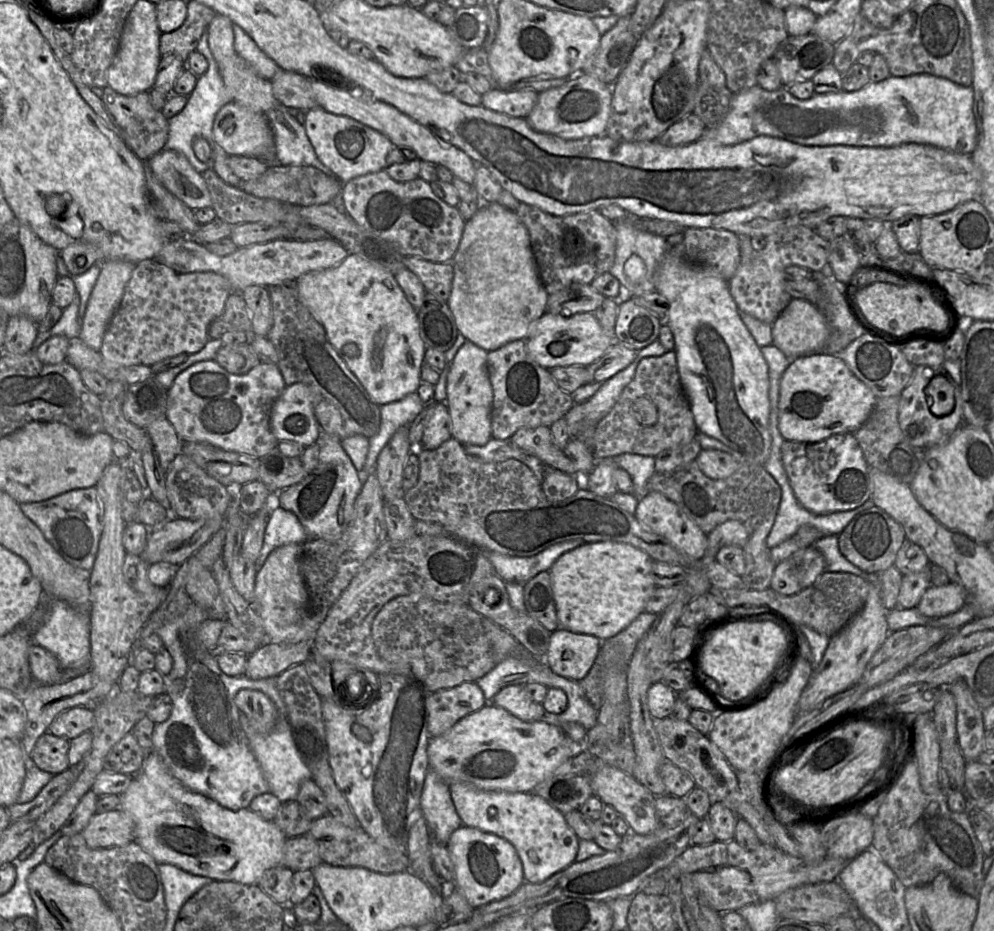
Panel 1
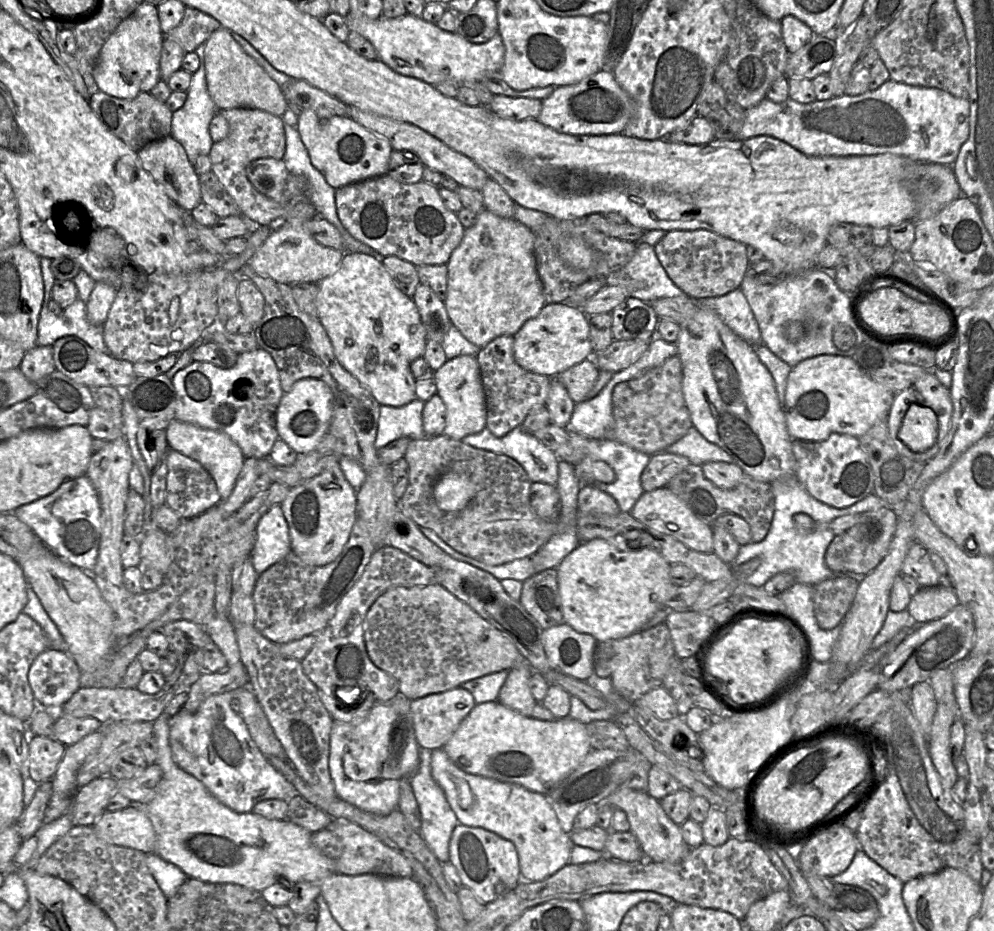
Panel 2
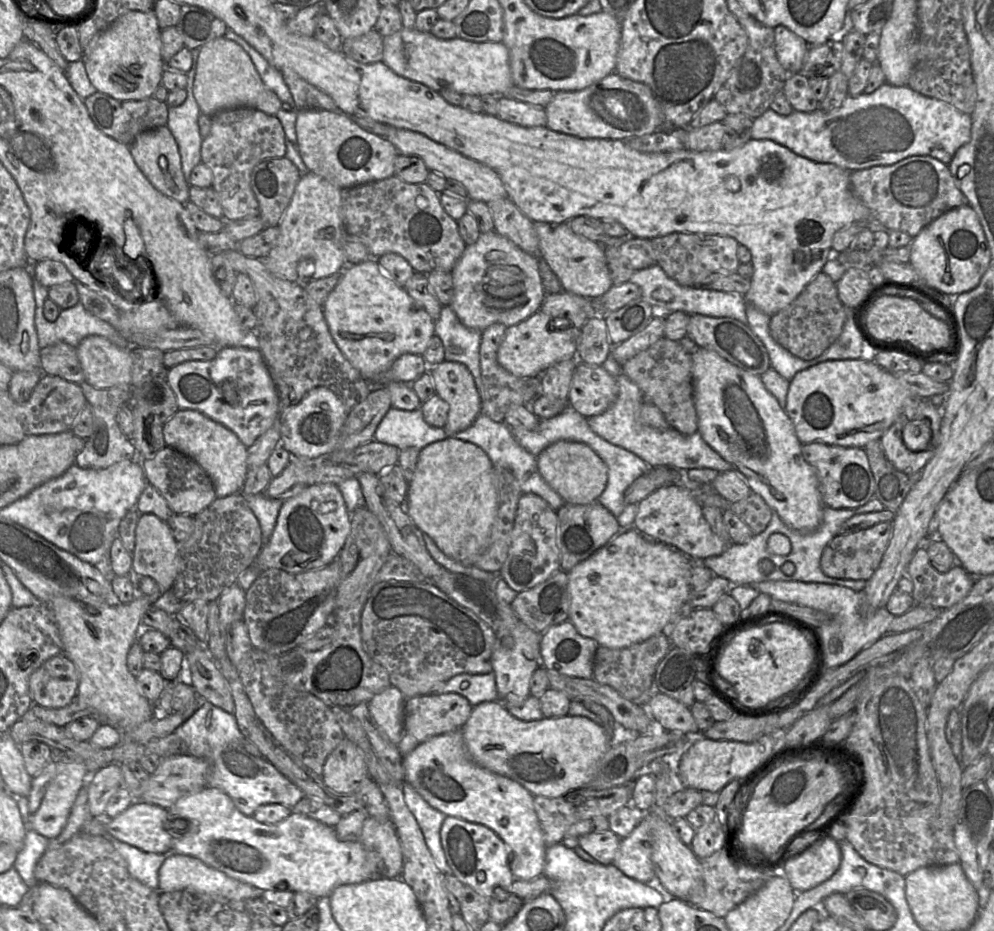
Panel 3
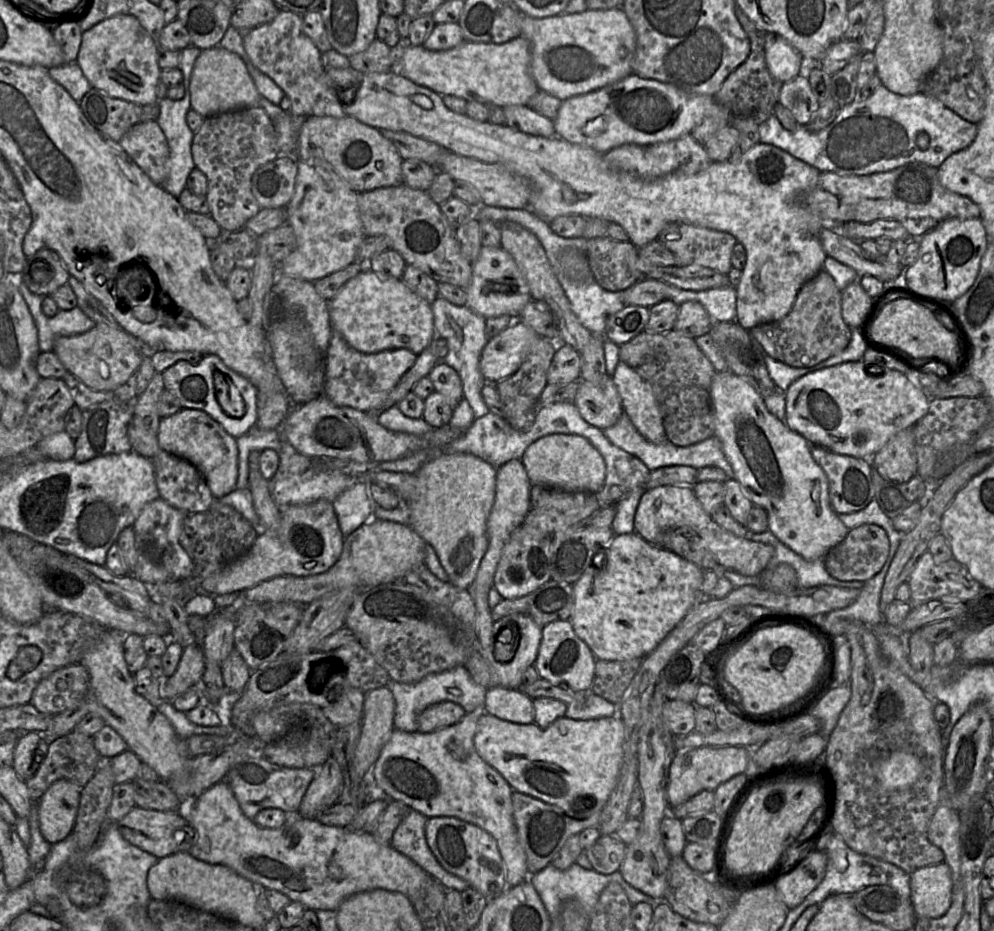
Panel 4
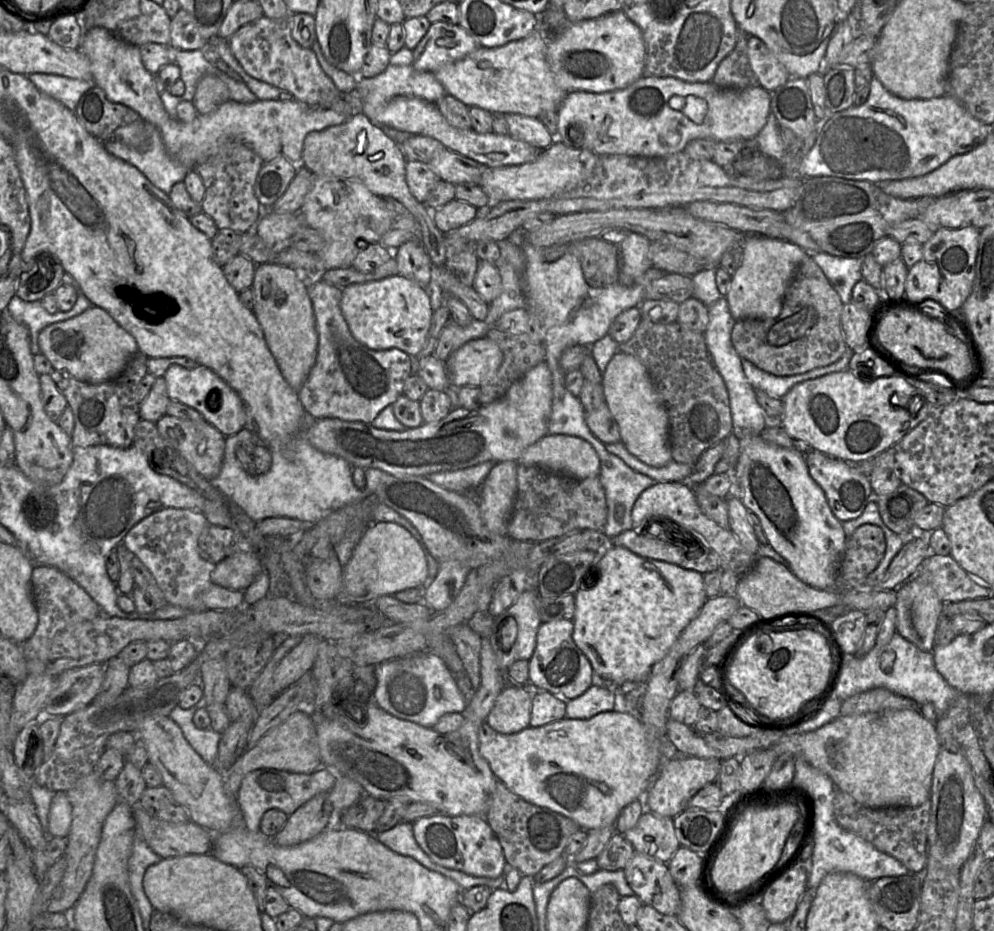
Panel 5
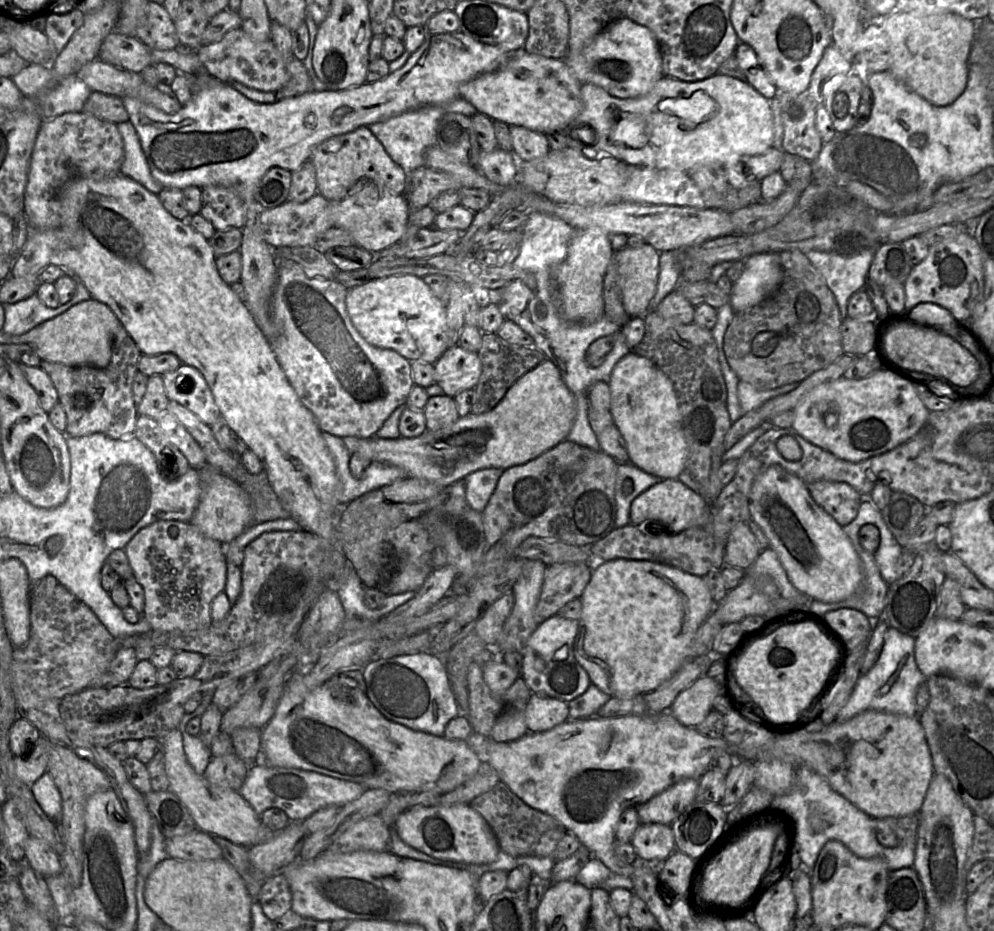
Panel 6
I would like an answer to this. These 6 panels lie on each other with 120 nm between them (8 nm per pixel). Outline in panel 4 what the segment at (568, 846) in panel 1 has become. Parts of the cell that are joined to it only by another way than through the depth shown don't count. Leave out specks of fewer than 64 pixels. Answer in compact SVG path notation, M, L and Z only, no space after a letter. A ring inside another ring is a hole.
M477 708L457 723L433 732L395 729L382 748L372 772L377 786L390 800L401 801L428 818L451 816L473 823L496 840L505 866L507 887L529 879L526 855L513 819L512 794L507 780L485 762L474 746L477 723L484 708Z

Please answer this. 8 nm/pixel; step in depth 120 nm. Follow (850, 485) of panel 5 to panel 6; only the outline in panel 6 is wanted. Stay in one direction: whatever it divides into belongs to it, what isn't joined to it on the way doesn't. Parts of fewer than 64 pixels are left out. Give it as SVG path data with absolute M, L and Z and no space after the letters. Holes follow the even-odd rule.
M826 480L807 485L814 501L840 526L846 526L856 518L864 497L852 486L844 482Z

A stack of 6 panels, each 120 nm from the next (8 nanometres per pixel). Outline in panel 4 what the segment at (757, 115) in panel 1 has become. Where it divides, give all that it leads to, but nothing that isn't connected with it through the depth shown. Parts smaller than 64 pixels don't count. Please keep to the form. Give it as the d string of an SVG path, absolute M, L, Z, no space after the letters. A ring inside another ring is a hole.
M882 84L869 98L862 100L857 97L855 101L841 108L835 119L818 132L811 132L801 125L796 130L789 131L781 125L774 113L758 125L760 143L776 146L820 172L832 172L841 176L865 176L887 172L912 162L939 168L949 156L969 147L976 138L977 130L977 124L964 120L936 98L924 93L898 95ZM921 132L930 138L926 149L917 145L917 136Z

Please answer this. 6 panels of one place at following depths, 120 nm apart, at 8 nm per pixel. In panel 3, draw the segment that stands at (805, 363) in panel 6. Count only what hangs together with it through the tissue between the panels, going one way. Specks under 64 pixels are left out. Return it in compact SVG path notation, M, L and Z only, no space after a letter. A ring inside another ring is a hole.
M820 272L792 303L771 316L769 329L773 339L790 353L803 360L813 360L840 336L846 316L846 306L839 298L836 282Z

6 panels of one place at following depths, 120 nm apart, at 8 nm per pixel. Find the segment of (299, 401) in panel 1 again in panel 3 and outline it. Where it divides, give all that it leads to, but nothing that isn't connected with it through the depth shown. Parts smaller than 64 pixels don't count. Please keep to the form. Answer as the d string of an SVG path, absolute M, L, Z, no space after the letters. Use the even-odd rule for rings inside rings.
M313 388L297 404L282 407L279 415L281 446L296 458L326 457L335 451L348 414L349 410L331 390Z

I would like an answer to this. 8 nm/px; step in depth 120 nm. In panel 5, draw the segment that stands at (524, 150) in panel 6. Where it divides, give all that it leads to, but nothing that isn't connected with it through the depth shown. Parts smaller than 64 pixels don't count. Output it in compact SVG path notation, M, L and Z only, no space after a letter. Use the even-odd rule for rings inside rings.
M507 113L504 116L509 127L509 134L513 138L527 142L541 151L555 142L539 117L515 113Z

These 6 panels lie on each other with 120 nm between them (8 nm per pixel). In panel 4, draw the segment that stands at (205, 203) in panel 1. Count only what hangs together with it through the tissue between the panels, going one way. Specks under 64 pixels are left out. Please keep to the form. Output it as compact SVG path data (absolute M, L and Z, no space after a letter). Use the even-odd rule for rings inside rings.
M156 121L132 126L119 144L155 184L162 185L168 176L169 146Z

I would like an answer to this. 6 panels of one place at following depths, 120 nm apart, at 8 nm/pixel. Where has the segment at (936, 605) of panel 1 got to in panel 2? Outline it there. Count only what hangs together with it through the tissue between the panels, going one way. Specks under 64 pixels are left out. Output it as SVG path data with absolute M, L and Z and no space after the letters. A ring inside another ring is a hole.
M927 587L911 597L907 610L915 623L926 624L944 617L959 603L952 587Z

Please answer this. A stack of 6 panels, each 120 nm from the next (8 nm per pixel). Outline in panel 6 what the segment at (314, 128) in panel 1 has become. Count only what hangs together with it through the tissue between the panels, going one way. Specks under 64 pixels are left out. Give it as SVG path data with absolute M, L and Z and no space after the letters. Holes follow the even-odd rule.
M363 125L326 139L313 149L309 161L316 171L318 193L329 201L345 197L348 190L361 178L374 179L383 183L391 192L404 196L406 173L392 160L368 126Z

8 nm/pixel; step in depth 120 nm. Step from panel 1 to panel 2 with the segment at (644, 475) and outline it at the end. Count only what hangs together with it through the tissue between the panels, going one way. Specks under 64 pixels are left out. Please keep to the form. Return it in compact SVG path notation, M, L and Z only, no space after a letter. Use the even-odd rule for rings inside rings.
M569 431L569 435L572 448L587 448L588 457L604 461L614 470L616 479L613 483L595 484L595 486L612 496L621 512L631 512L638 499L644 494L640 479L651 457L616 440L587 438L572 431Z

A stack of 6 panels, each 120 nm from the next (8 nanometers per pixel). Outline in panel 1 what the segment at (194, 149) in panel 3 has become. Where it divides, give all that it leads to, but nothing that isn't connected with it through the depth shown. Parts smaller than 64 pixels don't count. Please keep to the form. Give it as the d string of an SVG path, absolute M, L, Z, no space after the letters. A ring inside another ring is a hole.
M207 29L203 32L195 51L202 54L208 61L208 68L204 74L197 78L196 86L188 96L187 103L183 110L168 120L169 130L165 149L175 150L182 153L194 170L203 173L211 168L211 164L201 162L193 151L193 140L202 137L210 144L212 153L215 142L213 140L212 126L216 113L228 102L231 101L231 94L226 89L220 75L217 63L209 49Z

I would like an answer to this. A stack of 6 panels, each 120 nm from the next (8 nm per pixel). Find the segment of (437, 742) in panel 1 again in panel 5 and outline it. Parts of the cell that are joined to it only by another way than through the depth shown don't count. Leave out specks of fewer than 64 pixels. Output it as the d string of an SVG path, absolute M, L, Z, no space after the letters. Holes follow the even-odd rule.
M615 710L601 712L589 719L569 719L565 717L539 727L529 726L515 734L498 733L485 721L479 728L478 742L481 757L487 761L496 779L503 783L510 791L533 805L548 808L564 815L576 822L581 829L586 831L615 825L622 809L633 800L638 799L641 794L647 793L649 787L661 770L661 767L668 761L662 756L658 748L651 747L649 745L649 741L646 739L645 728L637 715L634 713L619 712Z

